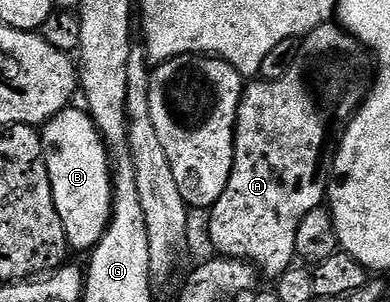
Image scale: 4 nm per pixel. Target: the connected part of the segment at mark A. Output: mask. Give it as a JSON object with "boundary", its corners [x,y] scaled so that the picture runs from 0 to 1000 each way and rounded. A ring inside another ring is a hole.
{"boundary":[[[859,70],[836,73],[828,86],[805,93],[792,113],[777,116],[759,172],[762,209],[723,252],[700,272],[674,265],[646,265],[626,288],[626,315],[615,321],[615,354],[605,387],[605,460],[600,464],[600,556],[590,570],[590,596],[579,609],[579,636],[538,689],[533,722],[533,788],[544,798],[544,815],[556,844],[579,854],[615,854],[623,868],[641,868],[656,884],[669,911],[690,907],[697,927],[705,927],[751,877],[759,854],[759,785],[764,781],[764,742],[774,742],[785,702],[805,702],[823,692],[836,669],[836,632],[846,599],[846,553],[851,526],[862,520],[862,490],[872,467],[892,401],[905,377],[921,364],[933,328],[941,325],[949,295],[949,232],[944,245],[944,205],[949,219],[949,179],[936,166],[928,142],[895,113],[879,86]]]}

